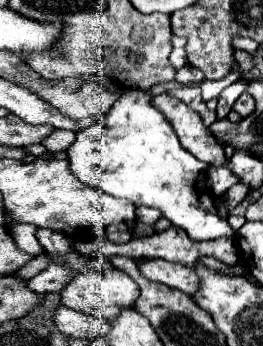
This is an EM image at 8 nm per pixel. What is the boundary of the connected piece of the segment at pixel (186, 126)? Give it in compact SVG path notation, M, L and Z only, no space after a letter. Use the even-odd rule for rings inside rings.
M168 94L154 96L152 102L158 110L164 112L168 122L176 130L180 144L190 154L212 166L226 166L230 162L230 158L224 152L224 146L220 144L220 140L216 140L216 136L212 136L210 128L204 126L198 112L192 112L192 108L180 104L180 100Z

